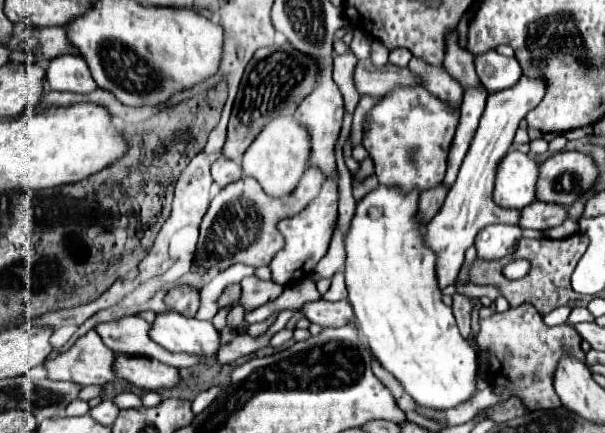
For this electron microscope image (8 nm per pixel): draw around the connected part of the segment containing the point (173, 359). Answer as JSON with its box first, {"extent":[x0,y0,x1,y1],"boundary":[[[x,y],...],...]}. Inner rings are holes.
{"extent":[95,316,191,368],"boundary":[[[127,316],[115,322],[99,324],[95,328],[95,332],[103,338],[103,342],[113,352],[127,354],[127,356],[153,358],[175,368],[191,366],[191,356],[167,352],[165,348],[161,348],[149,338],[149,330],[151,330],[151,324],[145,322],[141,316]]]}

